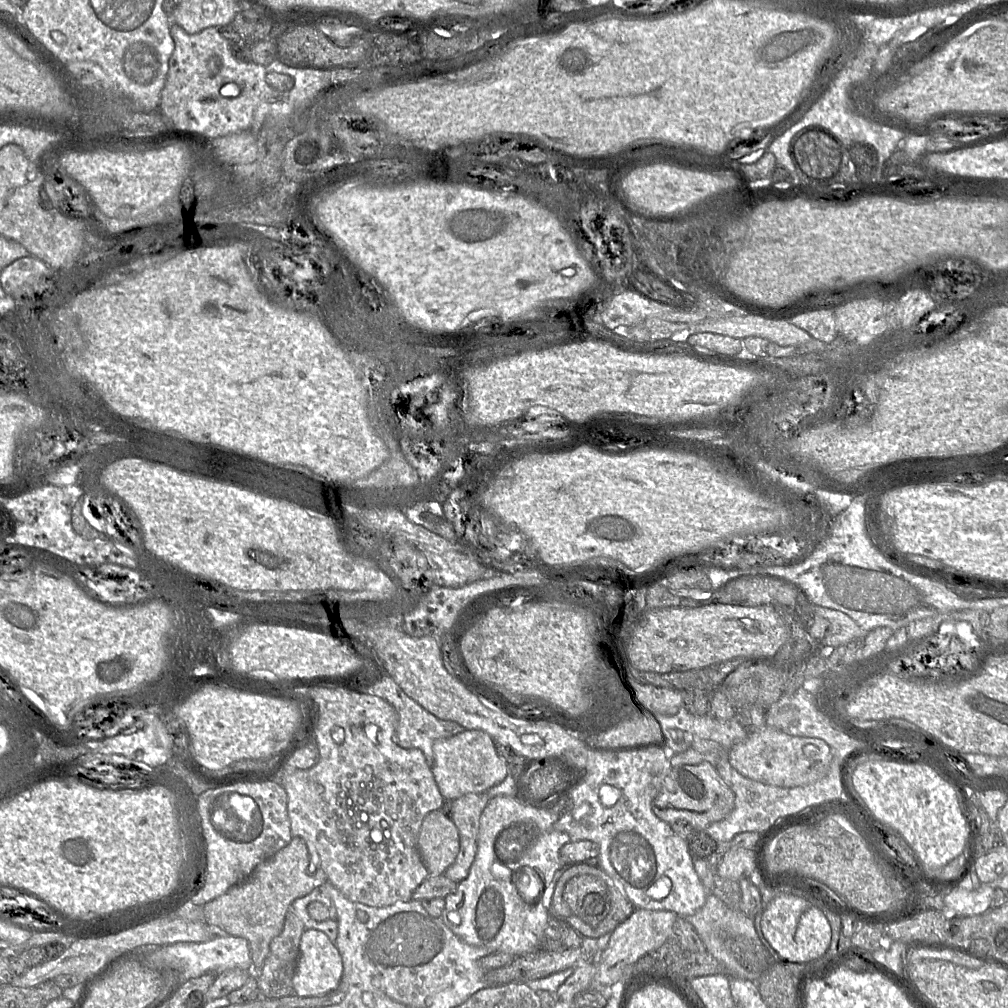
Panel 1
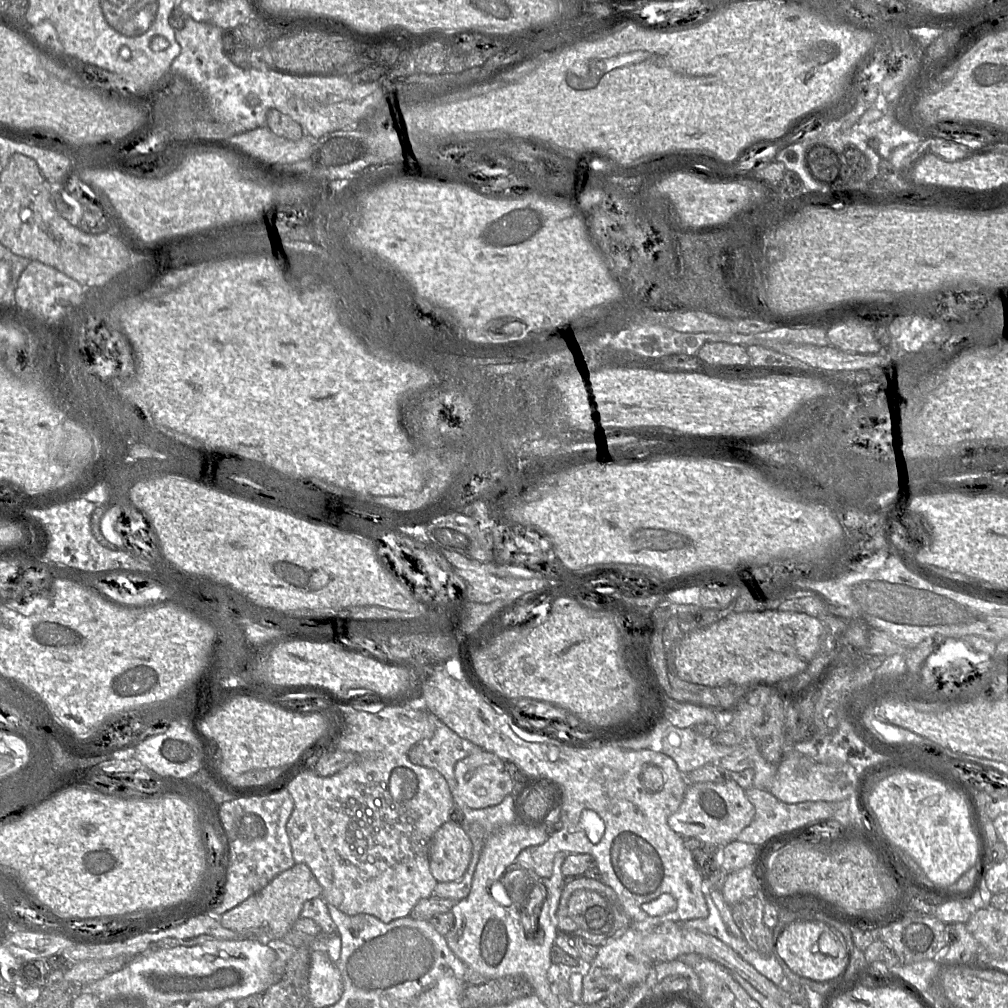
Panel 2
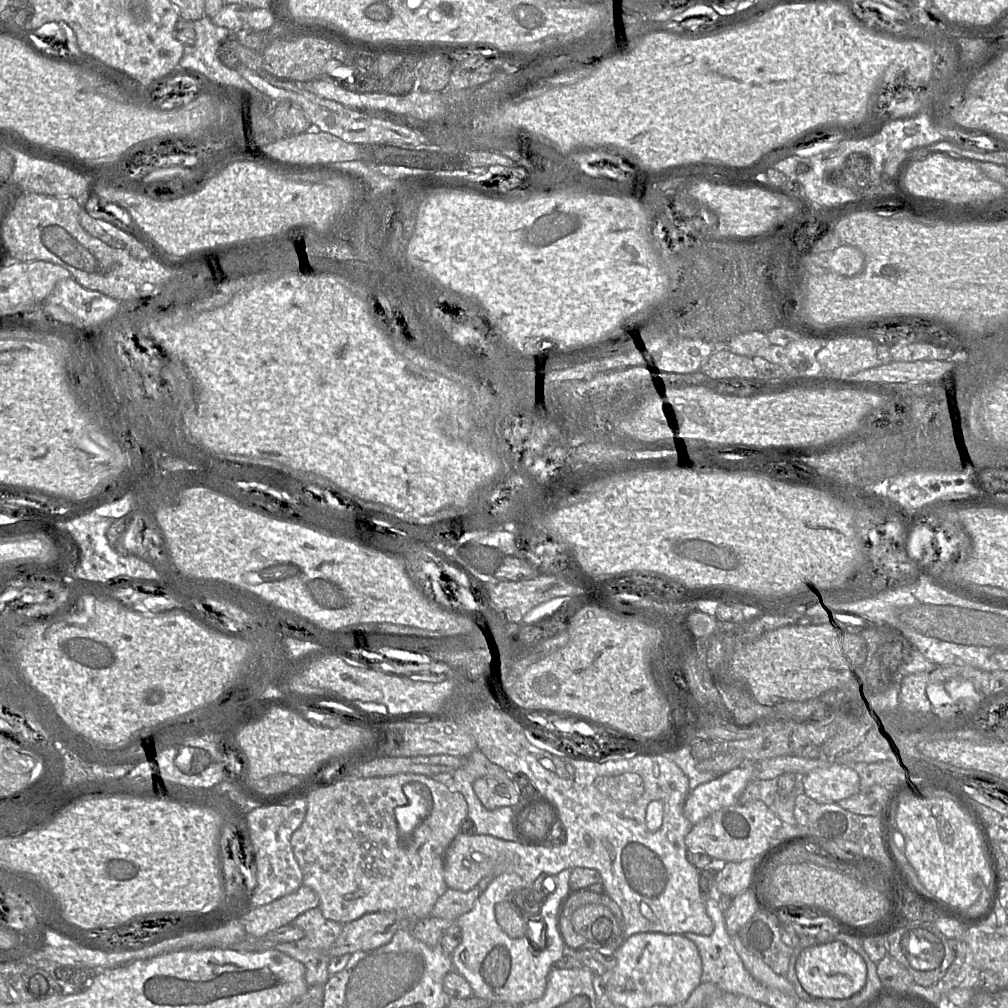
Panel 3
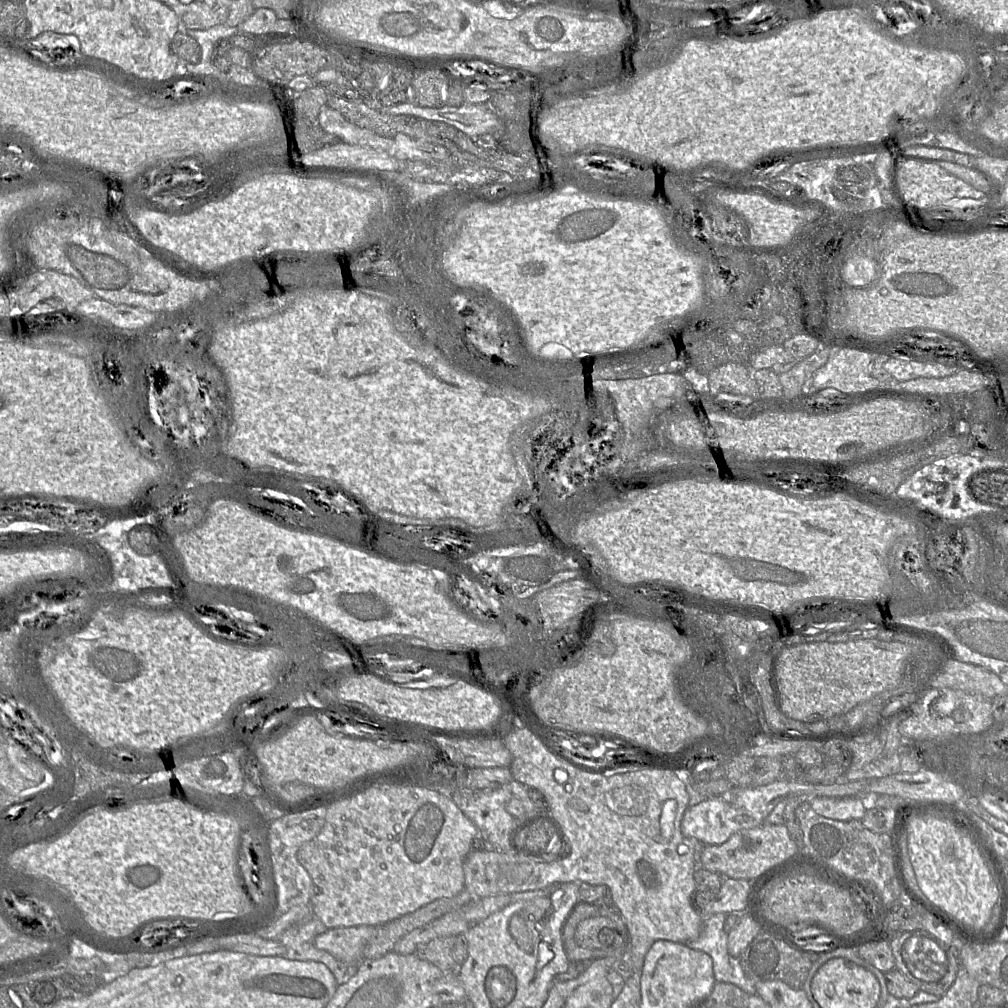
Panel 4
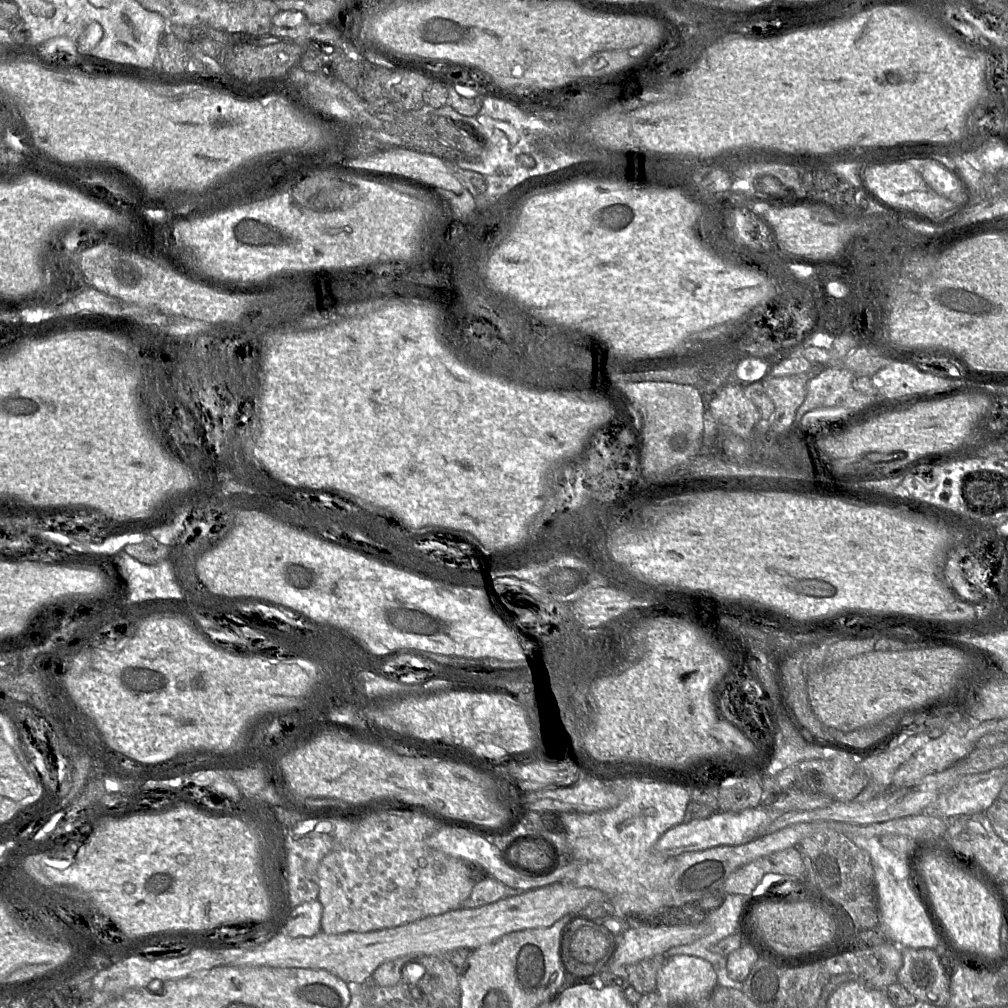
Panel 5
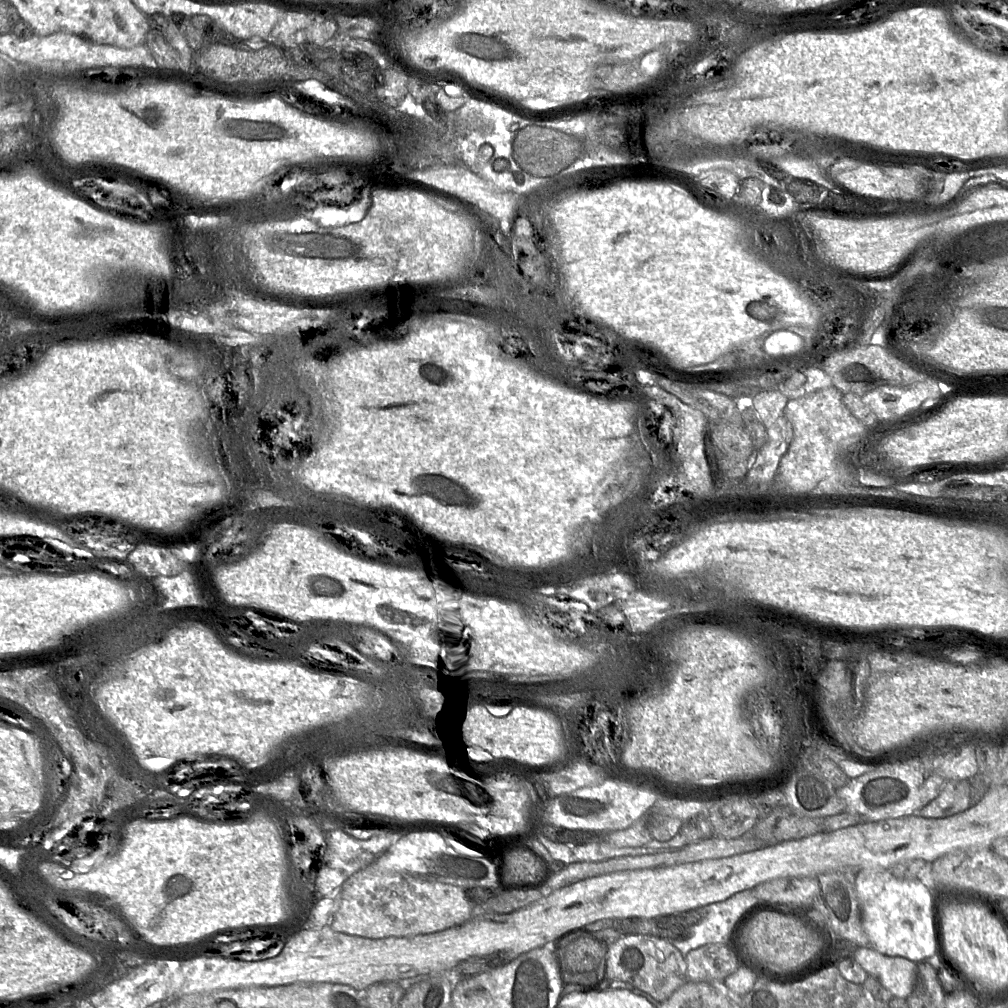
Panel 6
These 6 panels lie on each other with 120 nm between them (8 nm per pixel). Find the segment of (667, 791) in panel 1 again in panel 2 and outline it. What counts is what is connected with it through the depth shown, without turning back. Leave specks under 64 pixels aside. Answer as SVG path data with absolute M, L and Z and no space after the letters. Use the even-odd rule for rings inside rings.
M735 781L698 782L687 786L681 805L668 818L668 825L680 836L694 837L704 845L723 847L737 839L754 815L753 804Z

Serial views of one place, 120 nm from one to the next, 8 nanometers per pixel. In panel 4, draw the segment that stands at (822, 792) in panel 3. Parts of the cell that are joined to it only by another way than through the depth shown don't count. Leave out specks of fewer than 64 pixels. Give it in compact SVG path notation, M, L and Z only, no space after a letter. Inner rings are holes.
M856 796L815 797L809 803L818 815L840 821L861 821L866 811L862 799Z

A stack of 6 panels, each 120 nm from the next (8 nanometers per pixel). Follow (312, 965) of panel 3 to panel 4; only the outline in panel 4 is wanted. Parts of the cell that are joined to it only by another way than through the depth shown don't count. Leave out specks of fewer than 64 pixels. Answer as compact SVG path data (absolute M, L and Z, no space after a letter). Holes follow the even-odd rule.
M315 916L305 924L289 927L280 936L280 942L285 947L283 956L292 960L315 961L324 964L340 985L352 976L353 968L344 965L327 951L315 946L316 937L327 930L324 923Z

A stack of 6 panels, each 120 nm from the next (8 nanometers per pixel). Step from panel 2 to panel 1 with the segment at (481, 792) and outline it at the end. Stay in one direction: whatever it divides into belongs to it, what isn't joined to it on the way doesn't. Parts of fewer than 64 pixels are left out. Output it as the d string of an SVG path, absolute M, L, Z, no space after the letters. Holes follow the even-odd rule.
M463 730L453 736L441 738L433 744L434 762L431 766L435 781L446 802L470 793L485 792L501 783L509 774L507 763L499 756L494 740L482 730Z

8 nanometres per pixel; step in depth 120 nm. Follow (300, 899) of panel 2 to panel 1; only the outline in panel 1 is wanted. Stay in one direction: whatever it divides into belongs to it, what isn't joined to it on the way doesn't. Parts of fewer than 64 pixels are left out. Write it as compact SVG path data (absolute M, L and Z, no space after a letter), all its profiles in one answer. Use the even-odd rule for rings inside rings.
M292 837L284 848L260 863L242 883L203 906L205 923L215 925L229 935L245 938L250 947L252 975L257 980L269 954L271 941L284 927L293 902L328 881L326 873L313 861L305 841Z

